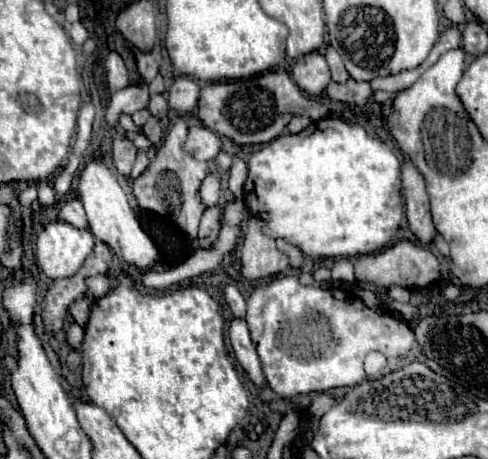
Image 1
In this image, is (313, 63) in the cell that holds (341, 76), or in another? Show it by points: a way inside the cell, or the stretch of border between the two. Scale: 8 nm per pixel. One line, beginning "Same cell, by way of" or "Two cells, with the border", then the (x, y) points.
Two cells, with the border (323, 52), (326, 62), (328, 63), (328, 66), (331, 70), (331, 81)

